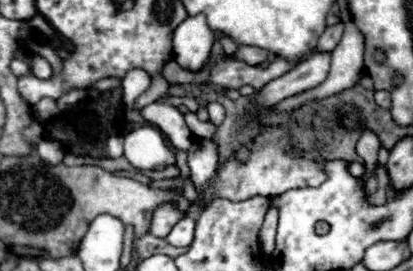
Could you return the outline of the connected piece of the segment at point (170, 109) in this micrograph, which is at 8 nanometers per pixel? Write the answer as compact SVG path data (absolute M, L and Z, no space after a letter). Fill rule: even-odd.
M153 102L145 108L141 108L141 115L147 122L157 124L167 134L167 138L171 140L171 144L175 148L185 150L185 152L189 150L193 138L185 124L183 114L175 106L167 104L167 102ZM148 114L153 114L153 116L147 116Z

